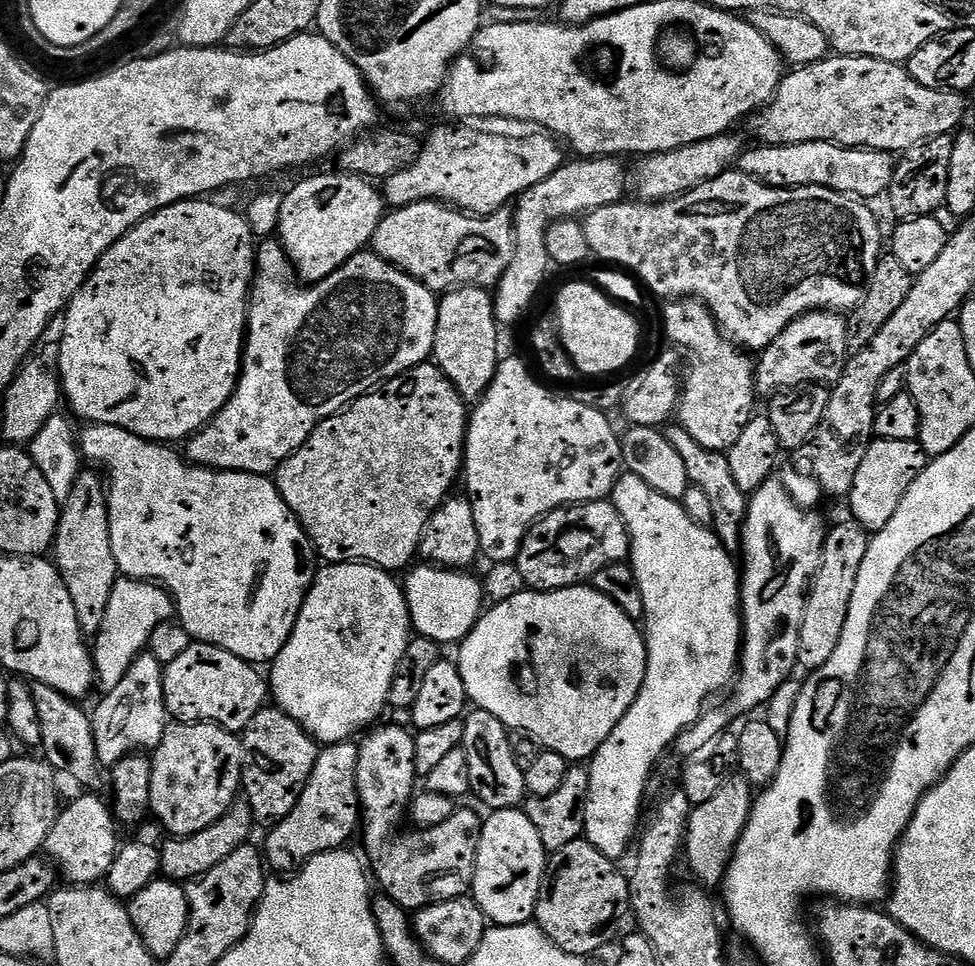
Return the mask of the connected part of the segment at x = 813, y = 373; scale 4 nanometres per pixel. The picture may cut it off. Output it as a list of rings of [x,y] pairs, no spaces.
[[[821,310],[799,316],[770,346],[759,353],[756,369],[756,387],[761,393],[775,394],[790,388],[803,388],[810,384],[831,386],[842,374],[850,355],[848,330],[850,324],[839,312]]]

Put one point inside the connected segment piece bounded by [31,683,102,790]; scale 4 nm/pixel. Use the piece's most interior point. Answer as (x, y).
(66, 738)

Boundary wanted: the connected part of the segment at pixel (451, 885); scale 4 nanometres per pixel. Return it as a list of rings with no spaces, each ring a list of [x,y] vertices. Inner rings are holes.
[[[400,724],[380,727],[373,727],[358,744],[362,836],[364,832],[364,848],[372,859],[371,871],[375,883],[377,880],[384,887],[381,888],[383,895],[390,897],[405,910],[419,910],[431,904],[469,895],[482,834],[482,816],[461,807],[438,826],[400,832],[400,812],[409,811],[410,797],[418,783],[414,766],[416,737]]]

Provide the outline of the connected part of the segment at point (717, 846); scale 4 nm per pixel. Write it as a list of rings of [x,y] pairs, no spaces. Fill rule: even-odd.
[[[739,774],[728,777],[726,782],[710,798],[710,802],[702,802],[693,807],[688,819],[688,833],[684,836],[683,863],[688,863],[692,871],[691,879],[701,886],[708,884],[723,885],[724,875],[728,872],[728,864],[736,853],[738,842],[746,830],[746,822],[752,813],[754,789],[748,779]]]

